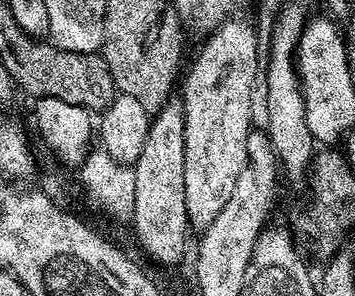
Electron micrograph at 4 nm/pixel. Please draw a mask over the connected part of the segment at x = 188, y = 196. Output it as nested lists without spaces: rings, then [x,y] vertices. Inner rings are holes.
[[[228,19],[212,31],[206,38],[207,41],[199,49],[199,54],[195,57],[195,62],[191,65],[191,70],[186,70],[185,76],[181,81],[181,93],[183,89],[183,97],[181,96],[181,104],[183,114],[185,115],[185,207],[187,208],[187,219],[192,226],[197,227],[196,230],[202,231],[207,225],[213,223],[213,219],[217,219],[217,215],[221,215],[221,207],[225,207],[225,203],[229,203],[229,195],[233,195],[233,187],[237,187],[237,175],[241,175],[241,171],[247,166],[247,136],[253,131],[251,125],[251,96],[255,93],[255,80],[260,80],[261,70],[258,67],[257,59],[257,33],[256,26],[250,21],[239,21],[240,19]]]

